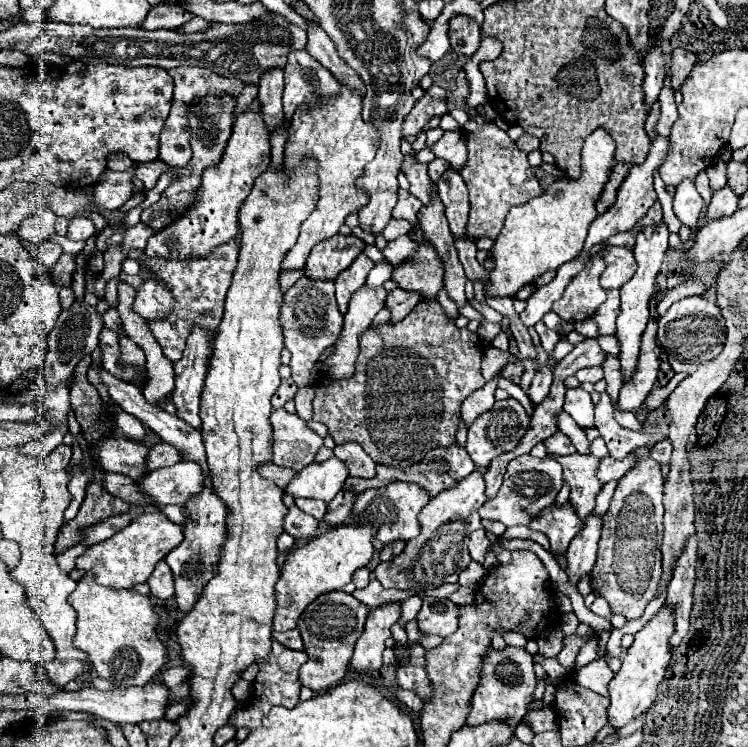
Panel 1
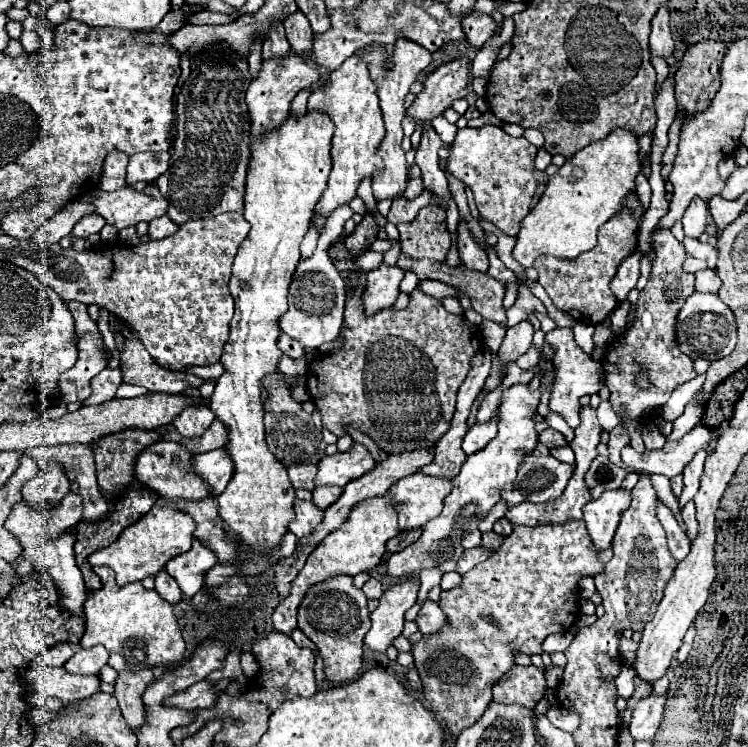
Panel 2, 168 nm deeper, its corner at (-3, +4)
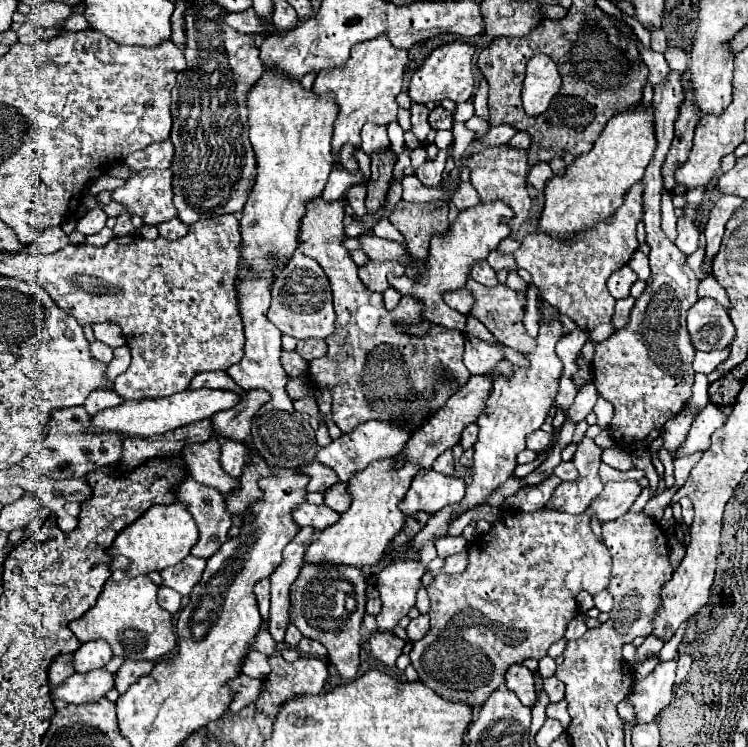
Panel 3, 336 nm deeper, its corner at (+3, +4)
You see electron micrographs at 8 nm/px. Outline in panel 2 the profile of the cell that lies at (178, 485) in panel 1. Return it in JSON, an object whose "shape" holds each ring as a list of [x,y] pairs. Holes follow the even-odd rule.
{"shape":[[[222,448],[200,454],[200,456],[192,456],[190,462],[192,462],[194,472],[210,488],[212,496],[224,492],[228,480],[232,478],[232,462],[228,460],[228,456],[224,456]]]}

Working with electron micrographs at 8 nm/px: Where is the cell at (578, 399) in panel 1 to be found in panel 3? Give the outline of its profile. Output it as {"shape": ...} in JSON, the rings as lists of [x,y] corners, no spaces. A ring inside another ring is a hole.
{"shape":[[[594,444],[594,482],[592,480],[576,480],[576,482],[562,482],[550,502],[546,504],[552,510],[560,510],[560,512],[568,512],[568,514],[579,515],[588,510],[588,506],[592,504],[592,500],[602,492],[604,484],[598,476],[598,468],[600,468],[600,448]]]}

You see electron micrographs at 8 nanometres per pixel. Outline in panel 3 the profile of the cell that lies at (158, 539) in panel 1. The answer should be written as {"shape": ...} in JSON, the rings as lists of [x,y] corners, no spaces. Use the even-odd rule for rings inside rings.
{"shape":[[[174,502],[170,506],[152,506],[138,518],[134,524],[126,526],[122,534],[114,540],[110,548],[110,556],[126,556],[130,558],[130,566],[126,568],[128,576],[140,576],[154,570],[164,570],[168,566],[176,566],[184,560],[192,546],[198,542],[198,528],[188,512],[188,506],[182,502]]]}

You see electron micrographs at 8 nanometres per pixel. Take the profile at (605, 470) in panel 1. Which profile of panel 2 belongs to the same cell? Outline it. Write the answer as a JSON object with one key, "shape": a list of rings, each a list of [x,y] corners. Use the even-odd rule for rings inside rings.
{"shape":[[[698,424],[696,428],[692,428],[682,440],[678,442],[666,442],[664,448],[660,450],[646,450],[646,452],[636,452],[632,446],[626,446],[622,450],[622,462],[636,470],[636,472],[648,472],[648,474],[664,474],[668,478],[680,474],[684,470],[684,466],[692,460],[692,456],[700,450],[700,448],[706,448],[710,442],[714,440],[714,432],[710,428],[706,428],[704,424]]]}

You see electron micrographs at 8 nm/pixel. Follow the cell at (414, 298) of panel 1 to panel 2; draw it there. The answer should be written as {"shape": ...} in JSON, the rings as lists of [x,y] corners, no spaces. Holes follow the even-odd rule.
{"shape":[[[422,280],[418,284],[418,290],[428,294],[428,296],[434,296],[434,298],[446,298],[446,296],[458,296],[456,288],[448,286],[448,284],[442,284],[440,280]]]}

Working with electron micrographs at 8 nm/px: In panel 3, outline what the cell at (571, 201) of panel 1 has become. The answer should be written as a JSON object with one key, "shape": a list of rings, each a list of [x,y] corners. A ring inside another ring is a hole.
{"shape":[[[642,102],[634,106],[632,112],[614,116],[602,134],[598,136],[594,148],[588,154],[576,158],[572,166],[566,168],[566,176],[554,176],[546,186],[546,206],[540,218],[540,228],[558,240],[570,240],[574,232],[610,218],[622,204],[626,190],[640,182],[648,162],[656,150],[654,134],[654,108],[646,108]]]}

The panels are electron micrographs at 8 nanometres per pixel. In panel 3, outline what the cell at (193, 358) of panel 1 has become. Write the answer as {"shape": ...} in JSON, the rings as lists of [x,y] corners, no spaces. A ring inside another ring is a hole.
{"shape":[[[208,440],[206,444],[194,444],[194,448],[184,448],[184,462],[188,464],[190,476],[210,488],[216,488],[222,496],[232,494],[240,488],[240,482],[230,478],[220,466],[220,442]]]}

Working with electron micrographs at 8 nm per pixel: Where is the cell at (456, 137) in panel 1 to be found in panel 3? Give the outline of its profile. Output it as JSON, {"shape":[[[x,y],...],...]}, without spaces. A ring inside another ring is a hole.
{"shape":[[[412,104],[410,108],[411,114],[411,131],[415,133],[417,138],[424,140],[426,134],[430,132],[428,117],[430,110],[424,104]]]}

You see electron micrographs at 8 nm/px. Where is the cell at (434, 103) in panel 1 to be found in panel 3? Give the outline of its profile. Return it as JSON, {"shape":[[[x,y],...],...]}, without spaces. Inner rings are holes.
{"shape":[[[454,40],[444,46],[438,46],[426,60],[424,64],[414,72],[410,80],[408,94],[412,102],[440,102],[444,98],[450,98],[454,102],[466,102],[474,96],[474,74],[472,74],[472,58],[474,58],[476,48],[464,40]]]}

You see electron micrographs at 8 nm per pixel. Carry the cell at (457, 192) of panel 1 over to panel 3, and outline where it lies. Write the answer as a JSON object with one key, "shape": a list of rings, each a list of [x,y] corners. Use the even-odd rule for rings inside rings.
{"shape":[[[482,262],[482,264],[476,264],[472,268],[472,278],[484,286],[496,286],[498,280],[496,280],[496,272],[494,268],[488,264],[488,262]]]}

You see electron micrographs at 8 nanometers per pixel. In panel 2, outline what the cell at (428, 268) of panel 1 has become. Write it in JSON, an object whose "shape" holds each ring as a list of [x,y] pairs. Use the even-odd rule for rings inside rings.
{"shape":[[[436,204],[422,208],[414,224],[400,224],[402,254],[410,258],[428,258],[444,262],[450,250],[450,234],[446,228],[446,212],[440,212]]]}

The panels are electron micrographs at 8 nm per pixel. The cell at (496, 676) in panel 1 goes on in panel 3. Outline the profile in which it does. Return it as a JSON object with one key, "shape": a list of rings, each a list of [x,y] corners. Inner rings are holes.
{"shape":[[[522,664],[510,666],[508,672],[506,672],[506,686],[520,696],[520,702],[524,706],[532,708],[536,704],[534,676],[532,676],[532,672],[526,666],[522,666]]]}

